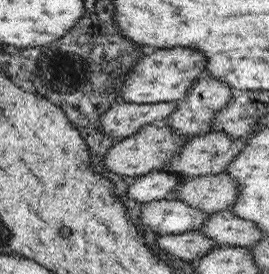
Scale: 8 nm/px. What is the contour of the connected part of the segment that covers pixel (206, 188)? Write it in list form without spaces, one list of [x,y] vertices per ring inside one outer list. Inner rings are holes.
[[[226,172],[185,178],[176,186],[173,199],[209,215],[230,209],[237,198],[239,185]]]

